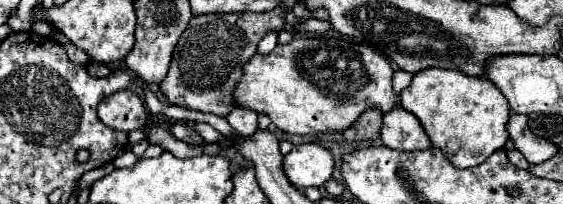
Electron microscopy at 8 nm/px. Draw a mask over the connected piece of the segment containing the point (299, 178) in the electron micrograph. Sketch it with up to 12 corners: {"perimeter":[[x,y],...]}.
{"perimeter":[[315,142],[297,144],[283,158],[295,188],[321,188],[333,156]]}

